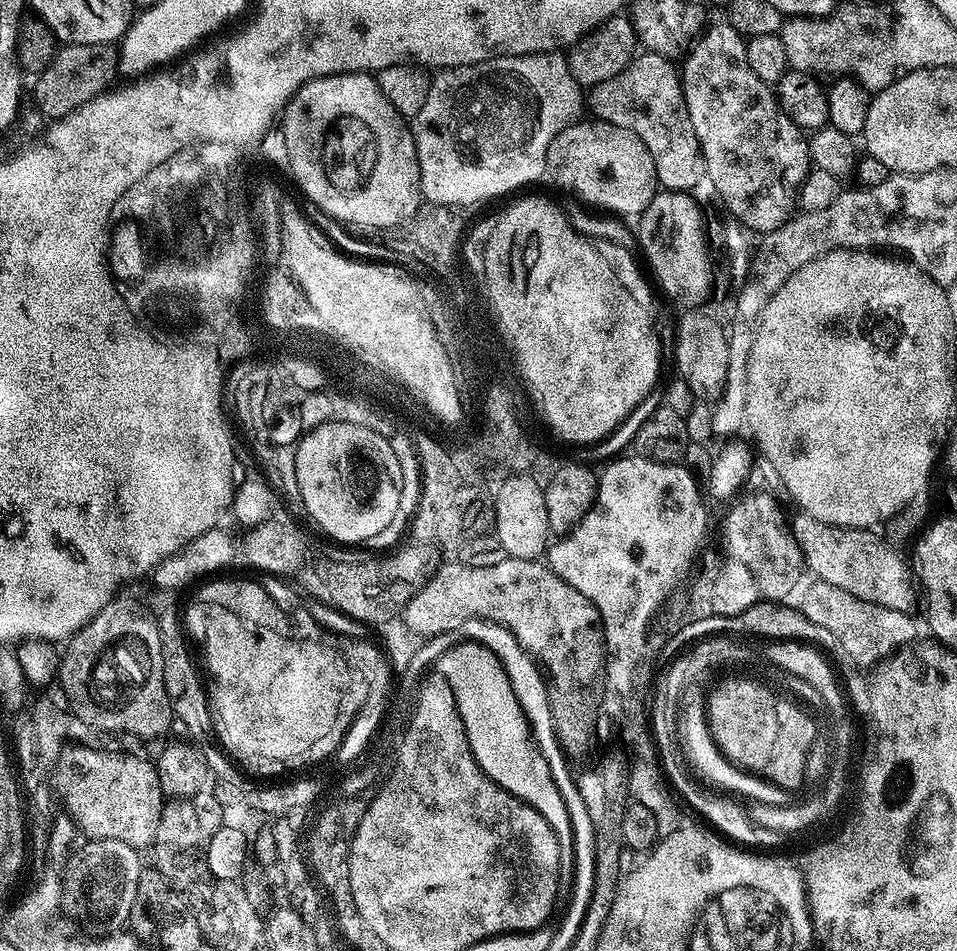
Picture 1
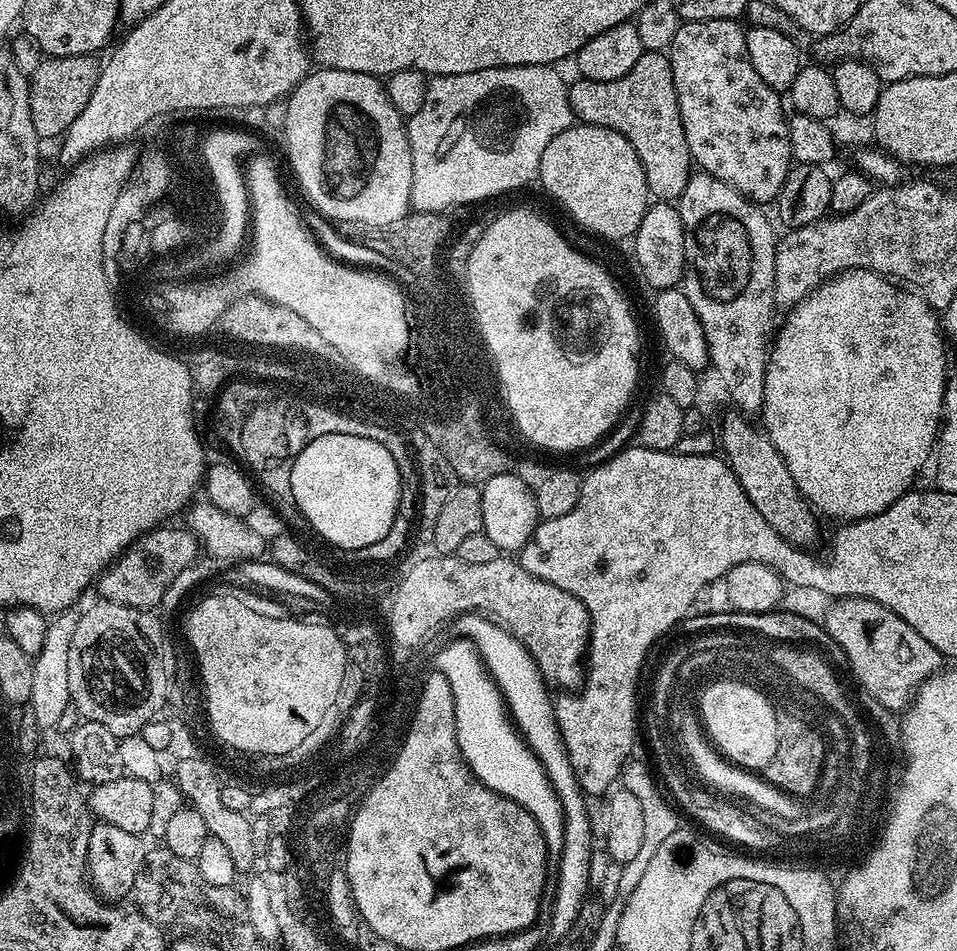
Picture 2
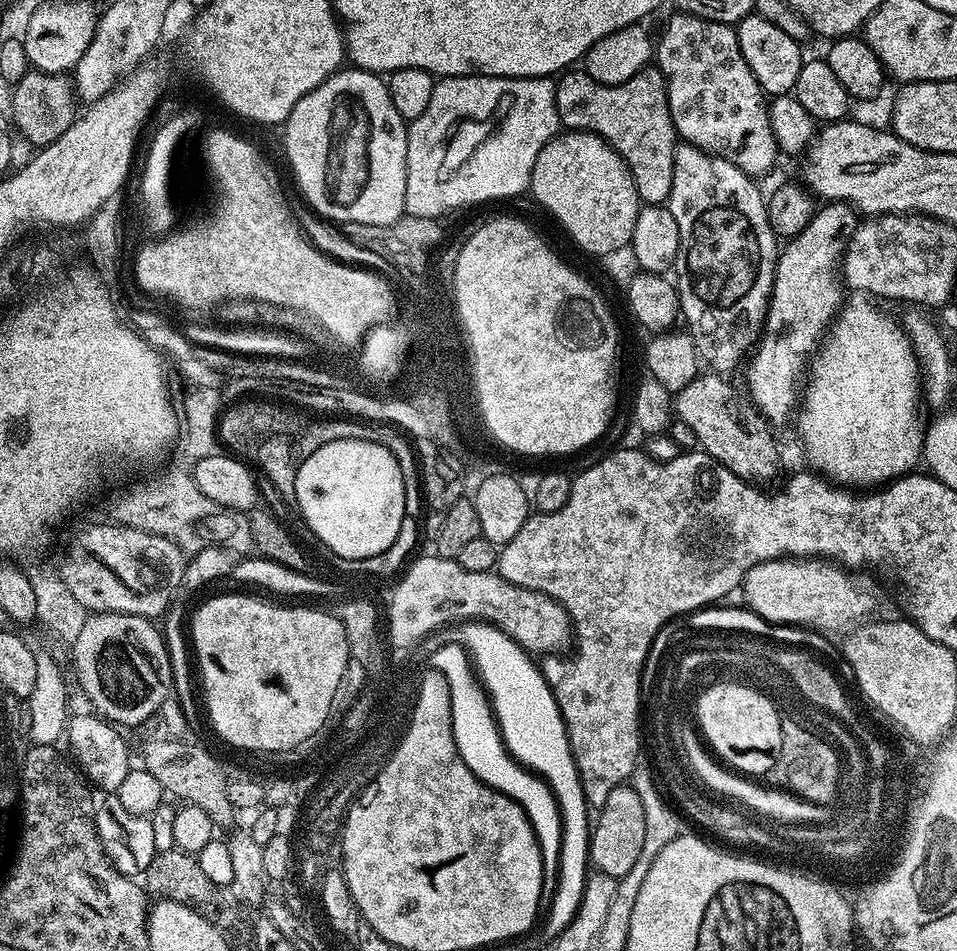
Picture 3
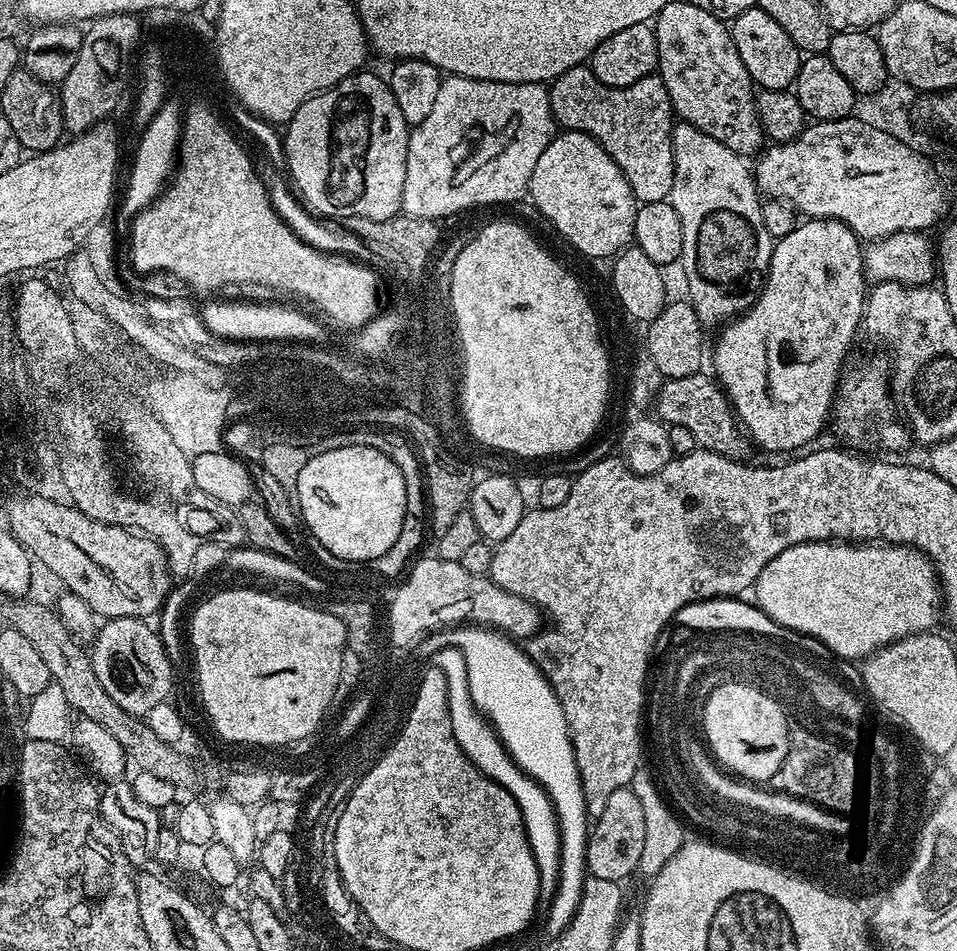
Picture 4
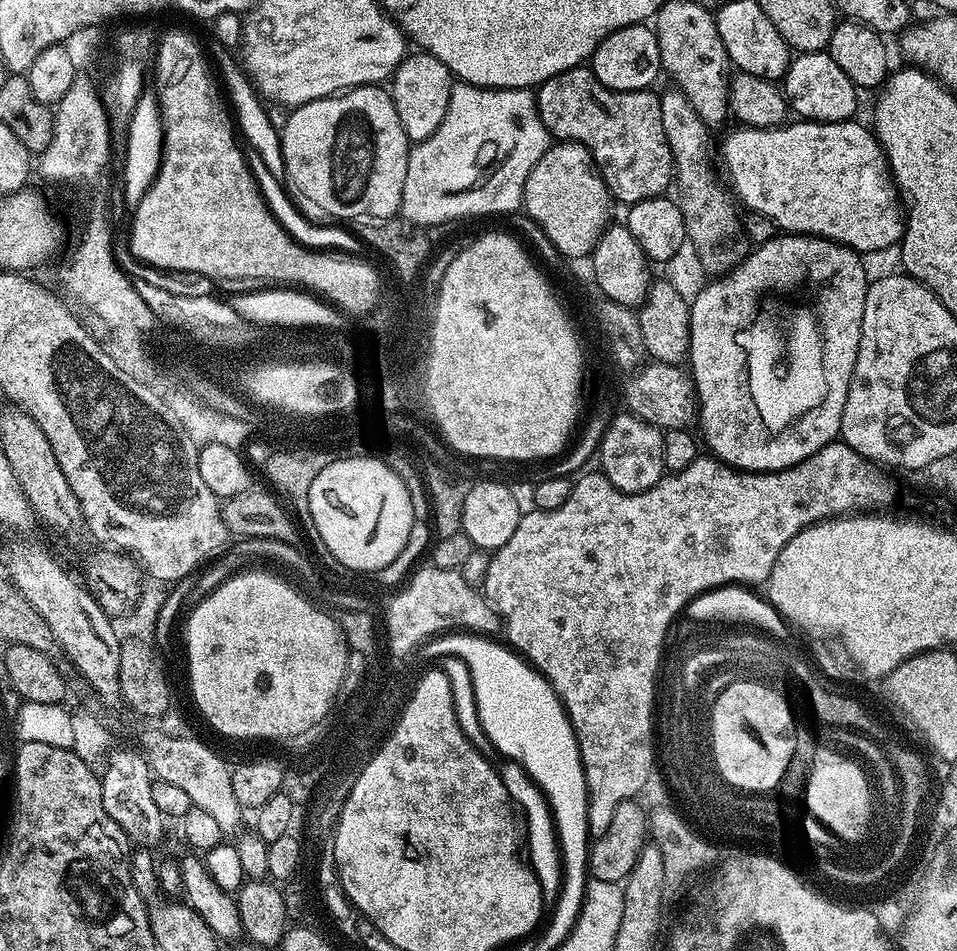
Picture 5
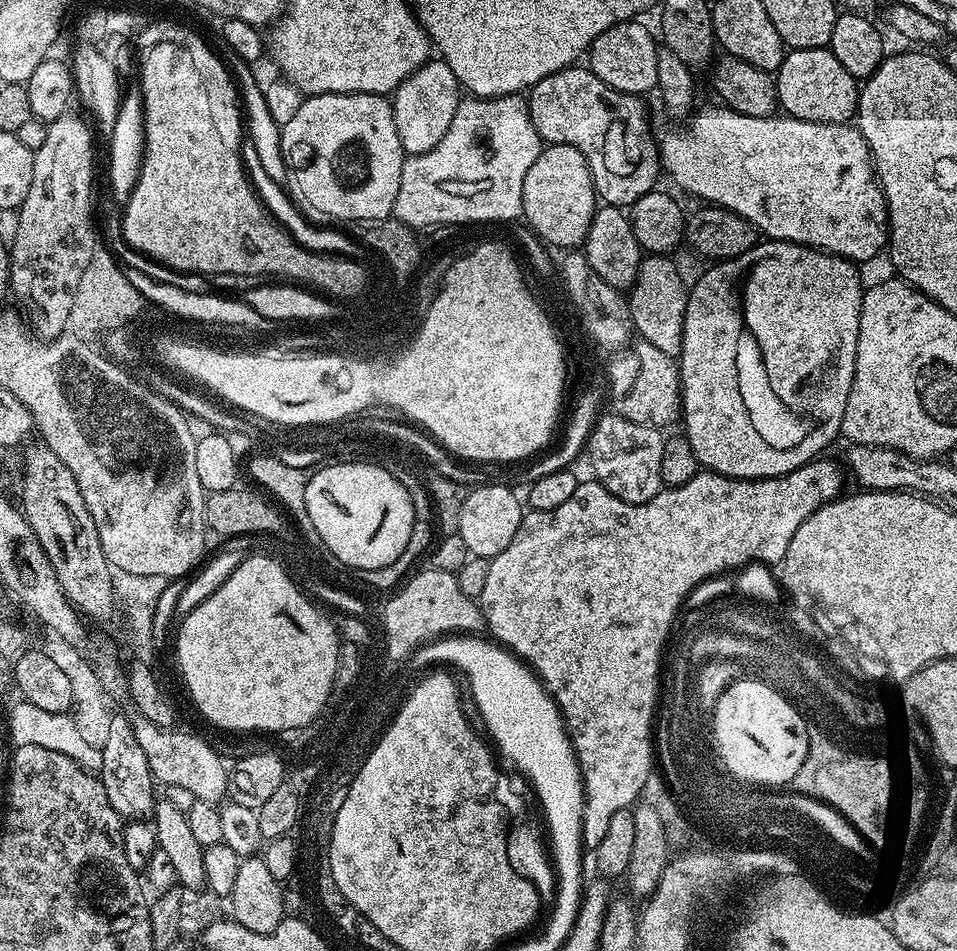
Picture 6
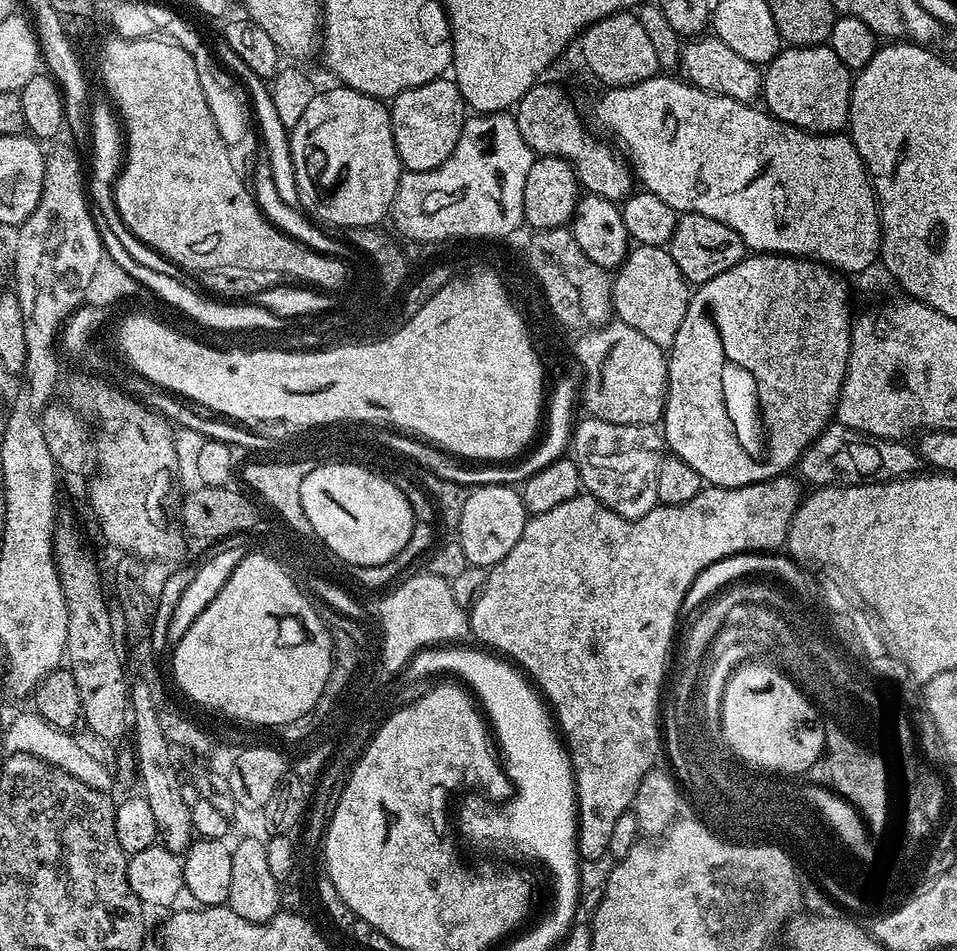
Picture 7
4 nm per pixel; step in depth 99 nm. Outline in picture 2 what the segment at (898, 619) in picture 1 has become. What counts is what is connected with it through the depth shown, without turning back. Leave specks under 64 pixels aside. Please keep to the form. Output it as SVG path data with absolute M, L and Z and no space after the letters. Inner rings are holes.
M841 596L829 604L832 605L822 617L822 623L842 656L848 659L851 675L855 681L864 680L868 688L892 708L903 704L918 680L930 680L935 672L941 671L940 652L930 646L914 626L894 614L894 610L861 596Z

